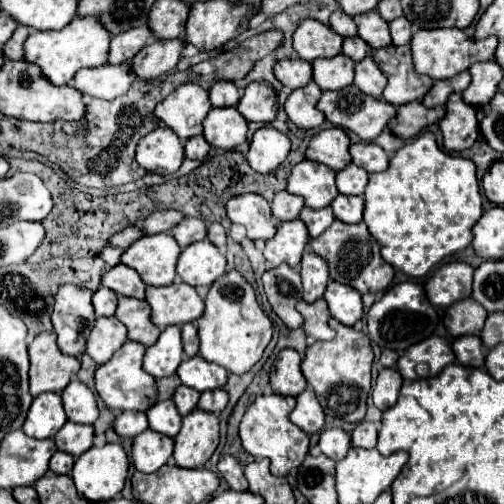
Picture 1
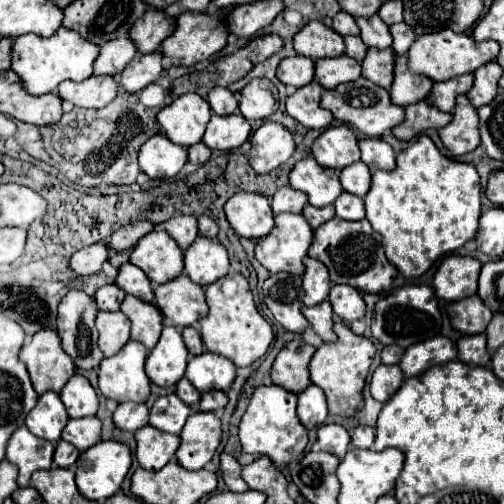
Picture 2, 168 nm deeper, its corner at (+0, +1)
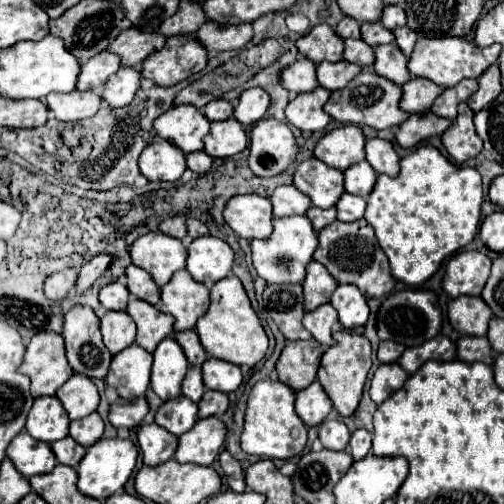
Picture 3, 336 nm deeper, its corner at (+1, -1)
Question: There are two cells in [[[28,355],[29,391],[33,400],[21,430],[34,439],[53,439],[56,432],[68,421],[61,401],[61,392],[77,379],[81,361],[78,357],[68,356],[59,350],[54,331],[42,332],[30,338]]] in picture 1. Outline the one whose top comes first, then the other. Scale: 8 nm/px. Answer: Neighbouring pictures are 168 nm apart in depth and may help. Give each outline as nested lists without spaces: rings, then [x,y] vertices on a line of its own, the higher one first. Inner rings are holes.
[[[54,331],[30,338],[28,355],[29,391],[32,397],[43,393],[61,395],[66,386],[77,379],[81,361],[59,350]]]
[[[43,393],[33,397],[21,430],[34,439],[53,439],[66,421],[61,395]]]

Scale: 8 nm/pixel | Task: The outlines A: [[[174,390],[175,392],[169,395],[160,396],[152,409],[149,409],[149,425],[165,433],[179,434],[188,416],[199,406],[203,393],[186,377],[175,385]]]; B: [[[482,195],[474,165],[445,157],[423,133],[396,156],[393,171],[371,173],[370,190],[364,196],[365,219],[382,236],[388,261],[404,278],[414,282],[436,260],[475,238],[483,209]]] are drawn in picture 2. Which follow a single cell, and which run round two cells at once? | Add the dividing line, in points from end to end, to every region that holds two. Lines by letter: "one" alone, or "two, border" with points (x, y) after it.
A: two, border (176, 391), (184, 401), (193, 409)
B: one

